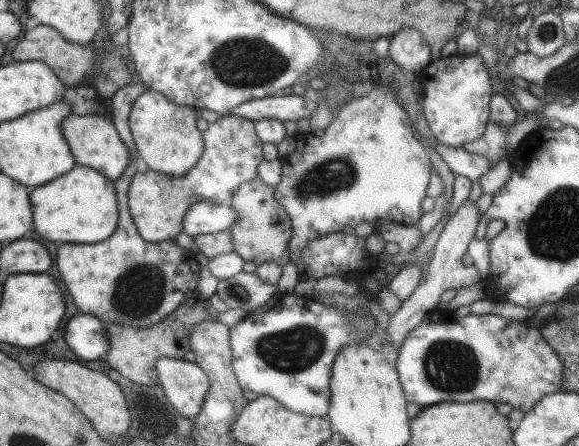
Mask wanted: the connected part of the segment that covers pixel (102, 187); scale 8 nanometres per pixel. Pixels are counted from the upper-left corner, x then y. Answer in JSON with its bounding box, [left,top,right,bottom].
[29,164,118,243]

